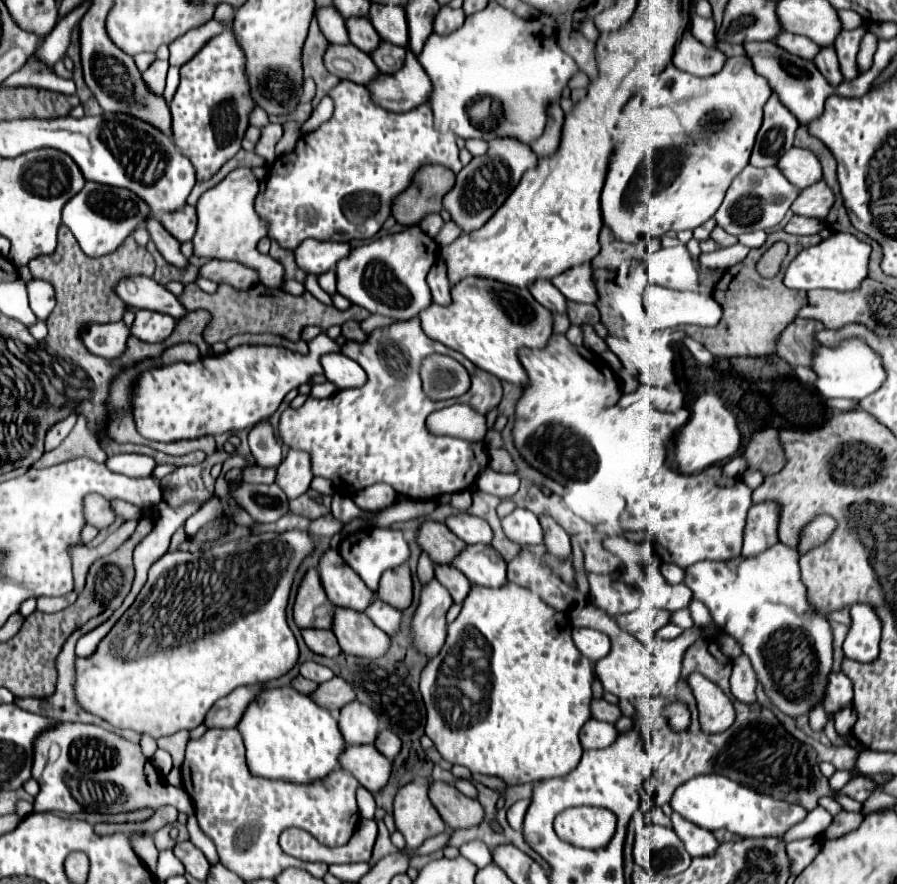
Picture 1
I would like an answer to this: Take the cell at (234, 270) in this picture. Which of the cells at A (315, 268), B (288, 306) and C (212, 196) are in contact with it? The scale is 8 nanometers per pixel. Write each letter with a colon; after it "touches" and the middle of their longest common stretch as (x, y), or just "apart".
A: apart
B: touches (237, 289)
C: touches (240, 263)

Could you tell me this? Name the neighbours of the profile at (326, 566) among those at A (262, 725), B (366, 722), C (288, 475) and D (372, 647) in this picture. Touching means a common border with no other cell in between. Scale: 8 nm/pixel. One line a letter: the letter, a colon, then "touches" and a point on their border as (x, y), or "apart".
A: apart
B: apart
C: apart
D: touches (349, 608)

